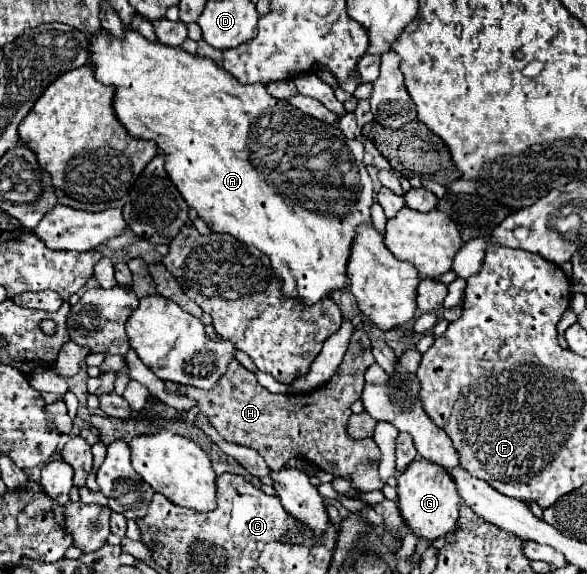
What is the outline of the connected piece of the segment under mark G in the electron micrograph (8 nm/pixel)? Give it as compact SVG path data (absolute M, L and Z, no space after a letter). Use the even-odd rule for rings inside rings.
M426 458L410 462L410 466L400 474L398 478L398 506L406 520L406 524L412 528L414 534L426 540L436 540L444 536L446 532L456 528L456 520L460 516L460 494L456 488L456 482L446 470Z

